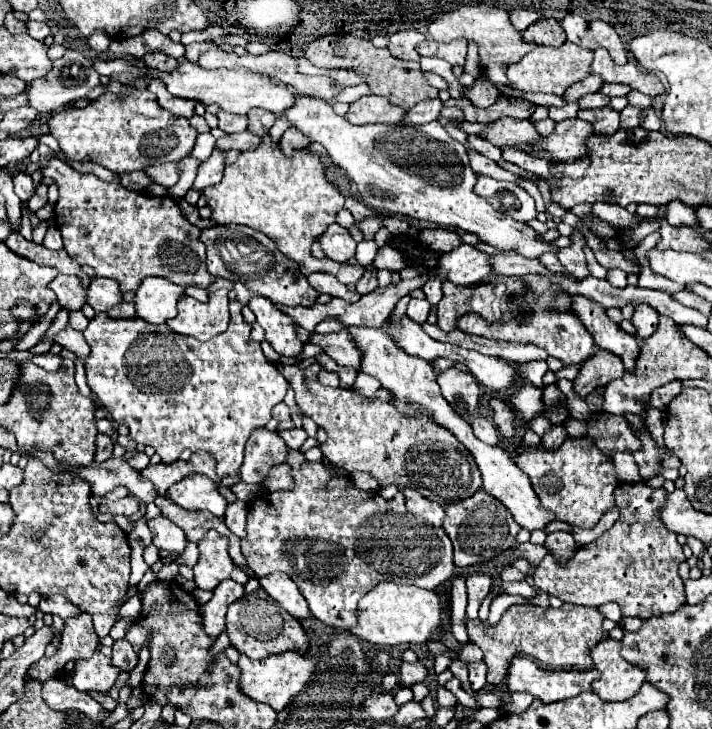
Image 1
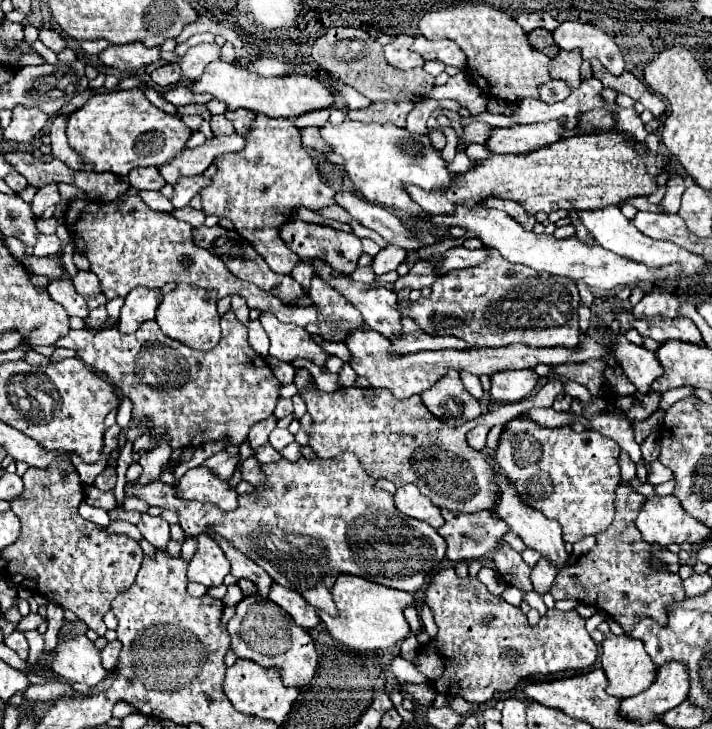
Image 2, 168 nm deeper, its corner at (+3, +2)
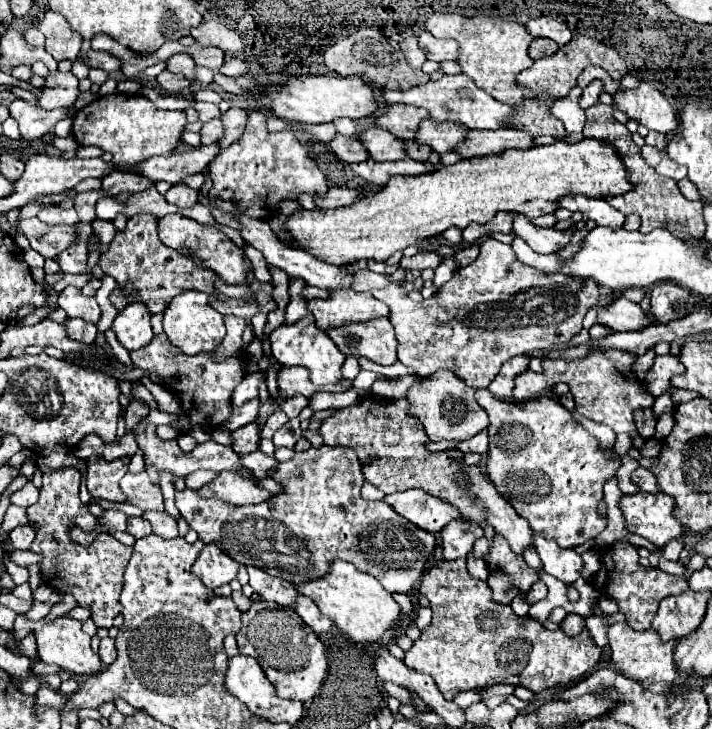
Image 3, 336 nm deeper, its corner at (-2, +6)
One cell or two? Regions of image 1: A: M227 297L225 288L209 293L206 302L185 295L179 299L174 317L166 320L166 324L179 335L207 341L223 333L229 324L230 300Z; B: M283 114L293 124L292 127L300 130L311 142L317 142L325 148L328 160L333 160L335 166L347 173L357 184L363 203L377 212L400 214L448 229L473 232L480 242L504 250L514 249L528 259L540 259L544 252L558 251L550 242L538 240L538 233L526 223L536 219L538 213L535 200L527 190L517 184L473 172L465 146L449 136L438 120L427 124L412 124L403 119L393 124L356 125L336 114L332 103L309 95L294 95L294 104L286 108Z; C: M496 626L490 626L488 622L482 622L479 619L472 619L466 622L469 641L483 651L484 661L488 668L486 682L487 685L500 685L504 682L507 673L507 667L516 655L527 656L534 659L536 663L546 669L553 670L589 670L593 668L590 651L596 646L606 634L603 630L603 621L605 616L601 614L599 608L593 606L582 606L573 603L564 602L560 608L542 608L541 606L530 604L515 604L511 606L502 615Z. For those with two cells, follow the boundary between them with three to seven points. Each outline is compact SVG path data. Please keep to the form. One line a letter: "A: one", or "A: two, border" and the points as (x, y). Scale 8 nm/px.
A: one
B: two, border (476, 174), (473, 190), (485, 198), (498, 211), (525, 223)
C: one

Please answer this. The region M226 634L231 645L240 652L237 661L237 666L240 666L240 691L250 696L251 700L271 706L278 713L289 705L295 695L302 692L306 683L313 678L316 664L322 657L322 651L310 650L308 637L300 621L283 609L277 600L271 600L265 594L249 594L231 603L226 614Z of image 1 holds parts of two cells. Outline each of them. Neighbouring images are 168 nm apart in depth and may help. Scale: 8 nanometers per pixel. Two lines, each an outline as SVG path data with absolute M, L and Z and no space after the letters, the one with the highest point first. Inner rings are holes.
M249 594L231 603L226 614L226 634L240 655L247 655L252 660L290 650L304 653L310 649L300 621L283 609L277 600L271 600L265 594Z
M310 649L304 653L290 650L257 660L252 660L247 655L240 655L237 661L237 666L240 666L240 691L243 695L250 696L251 700L267 704L279 713L313 678L320 657L322 657L322 651L314 652Z

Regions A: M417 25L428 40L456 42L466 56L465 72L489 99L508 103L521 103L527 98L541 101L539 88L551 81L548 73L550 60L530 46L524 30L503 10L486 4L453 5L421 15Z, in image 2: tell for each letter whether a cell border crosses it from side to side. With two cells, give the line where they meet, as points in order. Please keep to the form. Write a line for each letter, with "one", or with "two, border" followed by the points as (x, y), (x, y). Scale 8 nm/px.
A: one

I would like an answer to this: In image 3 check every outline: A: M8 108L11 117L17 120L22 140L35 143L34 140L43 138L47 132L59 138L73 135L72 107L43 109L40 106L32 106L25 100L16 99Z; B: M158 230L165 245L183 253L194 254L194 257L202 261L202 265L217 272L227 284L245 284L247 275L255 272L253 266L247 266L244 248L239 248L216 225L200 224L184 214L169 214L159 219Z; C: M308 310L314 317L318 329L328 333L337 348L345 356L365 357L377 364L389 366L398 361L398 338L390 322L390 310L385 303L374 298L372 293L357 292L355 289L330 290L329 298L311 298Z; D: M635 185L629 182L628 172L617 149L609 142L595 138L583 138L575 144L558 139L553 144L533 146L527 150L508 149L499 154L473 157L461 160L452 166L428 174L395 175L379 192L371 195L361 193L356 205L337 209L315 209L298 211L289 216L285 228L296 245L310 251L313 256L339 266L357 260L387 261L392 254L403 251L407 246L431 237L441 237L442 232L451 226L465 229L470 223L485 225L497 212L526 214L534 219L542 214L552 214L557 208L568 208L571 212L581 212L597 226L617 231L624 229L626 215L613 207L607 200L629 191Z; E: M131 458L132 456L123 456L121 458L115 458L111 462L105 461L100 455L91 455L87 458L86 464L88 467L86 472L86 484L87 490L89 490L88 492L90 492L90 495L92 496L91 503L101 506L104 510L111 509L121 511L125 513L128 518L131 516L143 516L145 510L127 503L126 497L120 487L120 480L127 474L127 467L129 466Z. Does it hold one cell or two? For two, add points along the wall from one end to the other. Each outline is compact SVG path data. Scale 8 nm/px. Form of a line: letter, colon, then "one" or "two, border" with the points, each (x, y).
A: two, border (72, 116), (61, 119), (54, 126), (52, 134)
B: one
C: two, border (388, 317), (379, 316), (365, 322), (345, 324), (330, 329), (327, 332)
D: two, border (606, 199), (590, 197), (581, 193), (568, 194), (559, 200), (560, 206)
E: two, border (92, 497), (109, 500), (125, 502)

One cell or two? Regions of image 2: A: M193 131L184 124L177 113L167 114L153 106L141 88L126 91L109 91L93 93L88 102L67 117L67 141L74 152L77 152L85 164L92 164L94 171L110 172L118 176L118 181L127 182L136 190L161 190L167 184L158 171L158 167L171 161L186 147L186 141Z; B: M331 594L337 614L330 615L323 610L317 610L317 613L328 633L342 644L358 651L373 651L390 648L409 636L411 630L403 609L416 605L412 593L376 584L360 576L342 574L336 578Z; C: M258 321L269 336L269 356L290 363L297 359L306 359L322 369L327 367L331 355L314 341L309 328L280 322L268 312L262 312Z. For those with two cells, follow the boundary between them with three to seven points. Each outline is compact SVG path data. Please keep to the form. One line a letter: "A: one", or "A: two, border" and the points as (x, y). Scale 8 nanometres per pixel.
A: two, border (157, 167), (151, 165), (137, 166), (126, 174), (118, 176)
B: one
C: one

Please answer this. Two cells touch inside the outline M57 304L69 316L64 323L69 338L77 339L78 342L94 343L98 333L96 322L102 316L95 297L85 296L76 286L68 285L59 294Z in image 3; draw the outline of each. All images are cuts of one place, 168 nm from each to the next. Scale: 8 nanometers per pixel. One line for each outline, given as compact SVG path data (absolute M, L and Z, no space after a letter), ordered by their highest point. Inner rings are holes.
M68 285L59 294L57 304L70 318L84 318L87 322L99 321L102 312L95 297L85 296L76 286Z
M70 318L65 321L69 338L77 339L78 342L94 343L98 333L97 324L87 322L84 318Z

